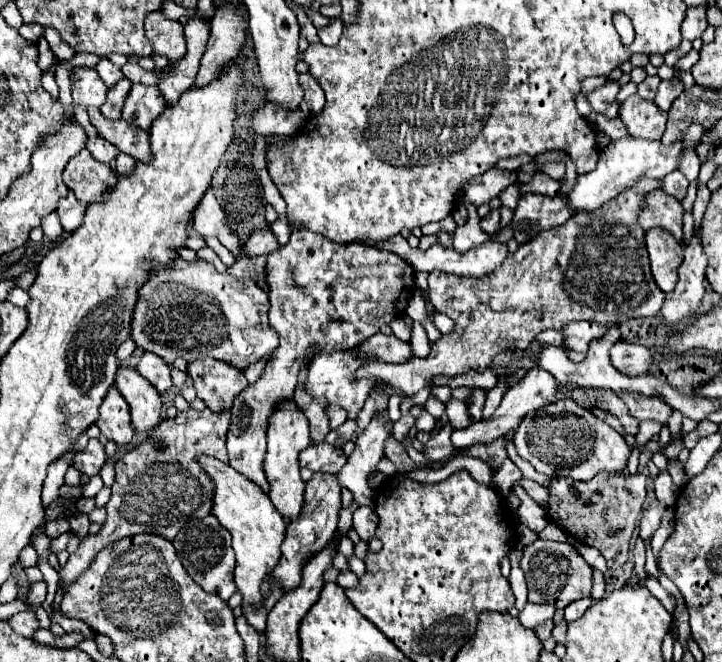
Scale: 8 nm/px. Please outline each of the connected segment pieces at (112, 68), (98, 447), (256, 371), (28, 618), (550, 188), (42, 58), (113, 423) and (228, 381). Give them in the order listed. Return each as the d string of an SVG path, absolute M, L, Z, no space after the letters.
M103 56L103 58L99 60L99 64L97 64L97 72L99 72L99 76L103 78L103 82L105 82L107 88L115 86L115 84L123 78L121 68L117 68L115 64L111 64L111 60L105 58L105 56Z
M91 438L87 448L77 452L75 458L71 460L71 464L77 466L85 476L93 476L93 474L99 474L99 468L103 466L105 458L107 458L105 446L97 438Z
M272 353L267 354L267 356L261 358L257 364L252 364L249 366L248 371L245 371L245 376L248 378L249 384L254 384L259 379L259 376L261 376L265 364L268 362L268 360L271 359L271 354Z
M29 610L13 614L7 622L9 622L9 626L11 626L17 634L21 634L21 636L25 636L25 638L31 638L33 632L39 628L39 622L37 622L35 614L29 612Z
M537 170L533 180L529 184L525 184L523 192L535 192L535 194L543 194L543 196L557 196L559 194L559 180L547 178L547 174L543 170Z
M43 36L39 38L37 48L39 48L39 68L43 72L47 72L55 64L55 54L53 54L53 50L49 48L49 44L47 44L47 40Z
M111 386L111 390L107 390L107 398L103 400L103 406L99 408L99 418L95 424L99 426L99 430L105 438L117 442L119 446L129 444L133 440L129 406L115 386Z
M203 358L187 364L187 372L193 378L197 396L213 412L227 410L233 404L233 398L247 386L247 380L241 370L227 366L215 358Z

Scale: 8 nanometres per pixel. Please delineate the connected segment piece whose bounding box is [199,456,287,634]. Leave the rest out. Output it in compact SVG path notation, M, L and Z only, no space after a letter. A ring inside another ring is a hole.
M211 456L199 458L199 462L203 464L209 478L215 482L211 514L215 514L219 518L219 522L233 536L233 550L235 550L235 558L237 558L235 584L237 584L237 592L243 596L243 602L241 602L243 616L259 634L265 634L267 616L269 616L271 608L275 606L275 602L283 596L283 586L279 584L279 580L271 580L273 578L271 574L281 558L281 544L285 538L287 522L279 514L279 510L275 510L269 496L263 494L263 490L255 482L251 482L249 478L245 478L243 474L233 470L229 464L219 462ZM263 584L271 584L271 592L265 598L261 592Z

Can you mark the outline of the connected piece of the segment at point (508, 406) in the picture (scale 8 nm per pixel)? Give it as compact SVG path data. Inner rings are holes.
M539 366L537 368L531 368L521 382L517 382L515 386L511 386L503 394L503 400L501 400L499 408L493 412L493 416L489 420L473 422L469 428L455 430L451 434L451 442L453 442L455 448L469 448L473 444L489 444L489 442L497 440L499 436L503 436L505 432L509 432L511 428L517 428L525 414L535 412L537 408L555 402L557 400L557 394L559 394L559 382L555 382L555 378L551 378L551 374L547 374L547 370L543 370Z

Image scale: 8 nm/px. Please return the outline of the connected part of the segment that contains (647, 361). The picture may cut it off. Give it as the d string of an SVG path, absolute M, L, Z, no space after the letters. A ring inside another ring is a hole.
M619 340L611 348L611 362L619 372L627 376L643 376L649 372L653 364L653 356L651 356L651 350L645 346Z

